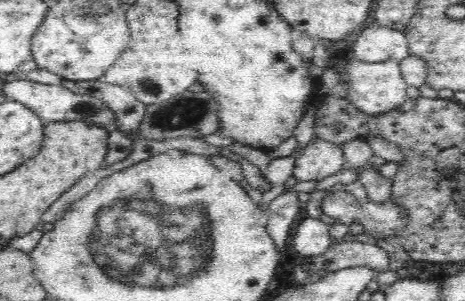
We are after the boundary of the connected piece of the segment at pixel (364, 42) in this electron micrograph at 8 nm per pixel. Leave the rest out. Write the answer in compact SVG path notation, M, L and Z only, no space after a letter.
M373 24L354 42L350 55L368 63L378 63L386 60L401 62L410 54L404 32Z

